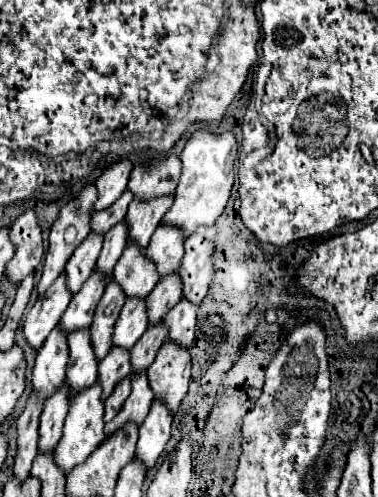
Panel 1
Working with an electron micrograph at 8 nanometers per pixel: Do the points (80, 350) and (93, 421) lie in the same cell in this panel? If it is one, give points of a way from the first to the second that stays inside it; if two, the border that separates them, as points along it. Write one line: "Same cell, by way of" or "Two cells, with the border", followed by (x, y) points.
Two cells, with the border (72, 396), (75, 396), (81, 389), (93, 385), (93, 383), (95, 383), (96, 380), (98, 380)

